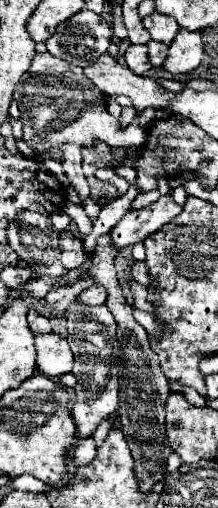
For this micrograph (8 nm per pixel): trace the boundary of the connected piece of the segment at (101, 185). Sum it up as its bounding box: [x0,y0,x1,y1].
[89,178,117,202]

